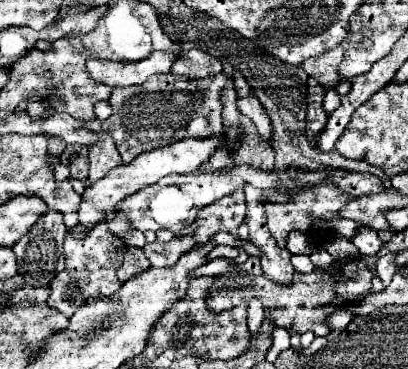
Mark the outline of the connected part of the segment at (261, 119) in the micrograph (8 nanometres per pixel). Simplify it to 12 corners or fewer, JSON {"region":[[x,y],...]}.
{"region":[[255,94],[237,98],[237,108],[253,120],[269,142],[271,120]]}

